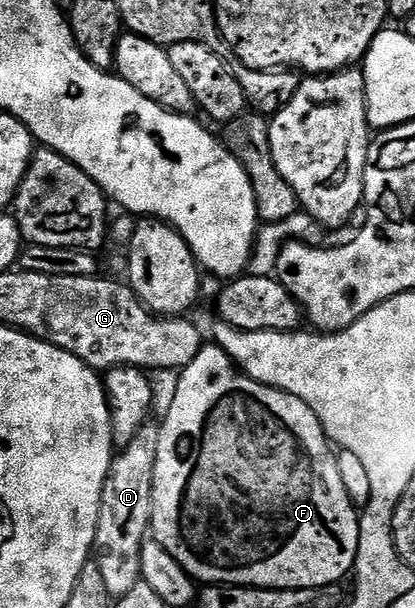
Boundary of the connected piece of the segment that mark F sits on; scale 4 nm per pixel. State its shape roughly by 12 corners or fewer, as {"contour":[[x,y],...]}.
{"contour":[[217,345],[161,420],[153,539],[314,591],[359,508],[300,401]]}

